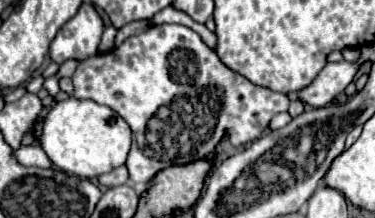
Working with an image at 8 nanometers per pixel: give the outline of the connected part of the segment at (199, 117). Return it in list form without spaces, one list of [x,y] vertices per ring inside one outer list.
[[[180,24],[152,26],[138,36],[126,38],[110,54],[102,54],[102,58],[92,56],[90,60],[80,62],[72,82],[74,98],[88,98],[116,110],[132,128],[134,142],[126,160],[126,168],[130,172],[130,182],[136,188],[150,184],[156,172],[168,168],[170,164],[188,164],[198,158],[206,158],[220,144],[224,132],[230,134],[232,146],[242,146],[260,138],[260,134],[268,128],[270,118],[278,112],[286,112],[290,104],[286,94],[258,88],[244,76],[230,72],[230,68],[218,60],[216,52],[208,48],[194,30]]]

